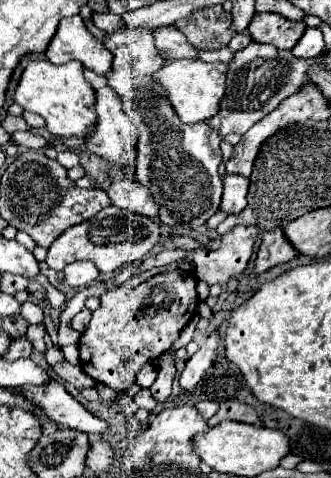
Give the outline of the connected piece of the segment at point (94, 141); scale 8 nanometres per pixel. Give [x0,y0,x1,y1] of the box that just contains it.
[84,68,138,176]

